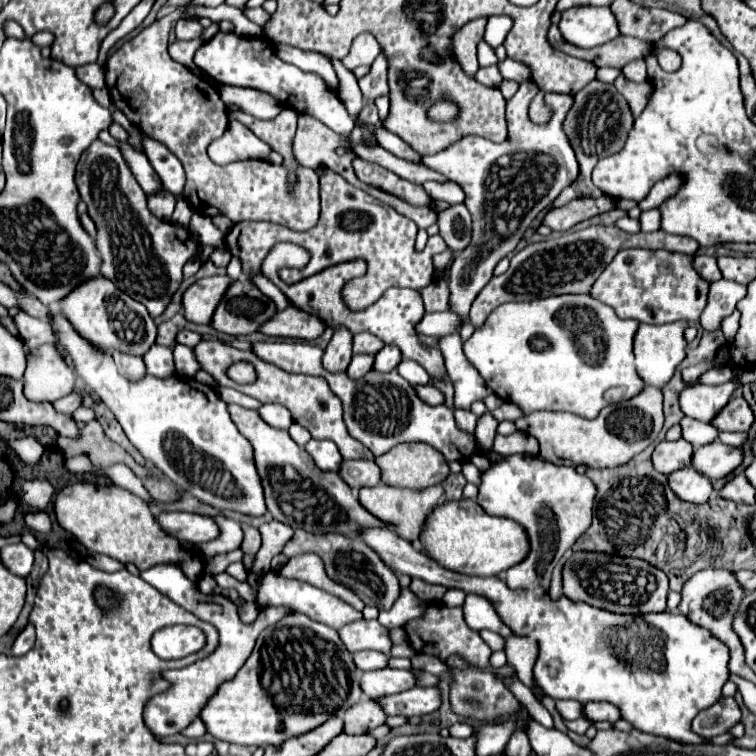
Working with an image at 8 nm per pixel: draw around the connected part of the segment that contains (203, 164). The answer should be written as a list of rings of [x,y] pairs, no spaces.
[[[182,8],[158,18],[106,58],[106,86],[112,104],[116,104],[116,108],[120,108],[148,138],[162,142],[176,154],[186,170],[184,198],[194,212],[206,216],[224,214],[232,222],[274,222],[294,232],[314,228],[320,218],[319,178],[314,169],[298,166],[298,170],[294,170],[294,180],[290,180],[288,168],[266,160],[244,160],[218,166],[208,158],[207,147],[222,136],[229,124],[228,108],[212,82],[170,58],[168,36],[172,24],[182,18],[180,14]]]

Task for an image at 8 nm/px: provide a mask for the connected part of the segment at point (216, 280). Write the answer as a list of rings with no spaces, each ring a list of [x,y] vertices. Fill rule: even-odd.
[[[212,276],[212,278],[202,278],[194,282],[184,292],[184,298],[182,298],[184,316],[198,324],[210,324],[216,312],[216,306],[220,304],[230,282],[232,280],[228,276]]]

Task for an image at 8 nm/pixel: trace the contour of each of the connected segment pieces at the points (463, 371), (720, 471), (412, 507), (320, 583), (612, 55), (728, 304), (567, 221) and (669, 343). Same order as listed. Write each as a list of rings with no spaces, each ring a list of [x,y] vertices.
[[[450,334],[440,338],[438,344],[446,372],[454,384],[454,406],[456,408],[470,408],[472,402],[484,400],[490,394],[490,388],[480,380],[480,374],[466,362],[466,356],[462,352],[462,340],[460,334]]]
[[[716,440],[694,452],[692,466],[700,468],[700,472],[704,472],[704,476],[708,476],[710,480],[722,480],[730,472],[734,472],[742,464],[742,460],[742,448],[734,448]]]
[[[378,484],[376,488],[360,488],[358,502],[368,512],[372,512],[372,516],[376,516],[378,520],[384,520],[386,524],[396,526],[396,532],[400,538],[408,542],[416,542],[420,538],[420,532],[422,532],[420,528],[424,528],[428,514],[444,502],[444,488],[438,484],[428,490],[402,490],[388,484]]]
[[[300,554],[300,556],[292,556],[284,568],[280,570],[282,576],[294,576],[298,580],[304,580],[316,588],[322,588],[330,594],[336,594],[340,596],[344,602],[352,604],[356,610],[362,610],[364,608],[364,602],[350,590],[346,588],[344,584],[338,584],[334,580],[328,578],[328,574],[324,572],[324,564],[320,560],[320,556],[316,554]]]
[[[550,26],[548,40],[558,50],[562,50],[562,52],[566,52],[570,56],[588,60],[588,62],[592,62],[598,68],[600,66],[624,68],[624,64],[628,64],[630,60],[636,60],[636,58],[645,59],[650,54],[650,50],[652,50],[652,44],[644,45],[644,42],[637,38],[624,37],[622,35],[611,42],[602,44],[602,46],[596,46],[596,48],[590,48],[590,50],[582,50],[582,48],[576,48],[574,44],[566,42],[562,38],[558,26]]]
[[[718,280],[716,284],[710,284],[708,292],[708,304],[700,316],[704,330],[718,330],[722,318],[730,316],[738,304],[746,296],[746,286],[730,280]]]
[[[600,196],[600,198],[576,198],[570,204],[566,204],[564,208],[556,208],[550,210],[544,218],[544,224],[550,226],[552,230],[558,232],[566,232],[572,226],[576,226],[582,220],[588,220],[592,216],[604,214],[608,210],[612,210],[616,204],[614,200],[610,200],[608,196]]]
[[[684,322],[662,324],[662,326],[652,326],[652,324],[638,326],[638,332],[634,336],[634,366],[636,366],[638,376],[644,380],[644,384],[664,388],[664,384],[670,382],[676,366],[686,358],[684,328],[686,328]]]

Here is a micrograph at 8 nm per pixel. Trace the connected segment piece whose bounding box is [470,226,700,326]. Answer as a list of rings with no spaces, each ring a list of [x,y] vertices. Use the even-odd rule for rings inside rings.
[[[590,226],[578,232],[566,232],[556,240],[542,240],[528,244],[524,250],[512,256],[510,268],[502,276],[494,276],[482,292],[476,296],[470,312],[474,326],[482,326],[488,314],[504,302],[526,302],[532,298],[546,298],[556,294],[588,294],[588,288],[596,282],[602,270],[612,262],[612,258],[624,248],[648,248],[648,250],[668,250],[694,256],[700,244],[688,236],[668,234],[656,230],[650,234],[638,232],[628,234],[616,226]]]

